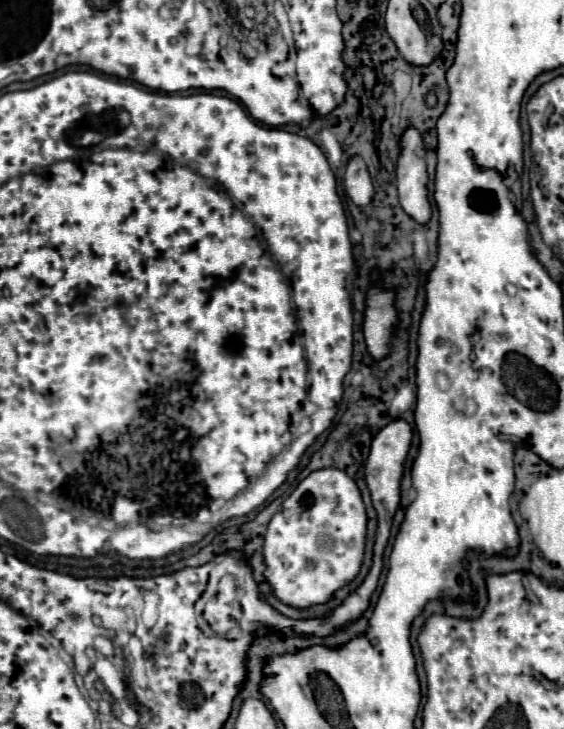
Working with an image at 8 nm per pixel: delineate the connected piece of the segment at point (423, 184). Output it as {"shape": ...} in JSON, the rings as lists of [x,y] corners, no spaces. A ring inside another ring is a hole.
{"shape":[[[407,127],[399,137],[399,159],[395,165],[397,191],[401,207],[421,225],[431,217],[431,205],[427,199],[427,167],[421,133],[415,127]]]}

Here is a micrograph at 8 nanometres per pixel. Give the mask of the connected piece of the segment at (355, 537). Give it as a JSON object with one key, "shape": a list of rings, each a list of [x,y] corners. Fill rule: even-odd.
{"shape":[[[335,467],[311,471],[283,501],[281,511],[273,515],[269,529],[265,533],[263,545],[263,557],[267,563],[265,577],[273,585],[275,595],[283,603],[295,607],[309,607],[313,603],[327,601],[333,595],[333,591],[341,589],[347,581],[351,581],[359,573],[365,549],[365,533],[367,533],[367,513],[355,481],[347,477],[345,471]]]}

